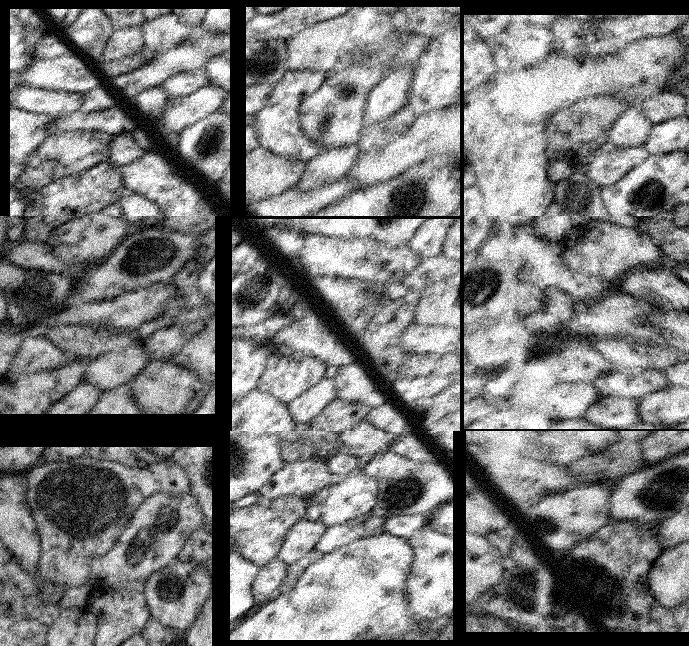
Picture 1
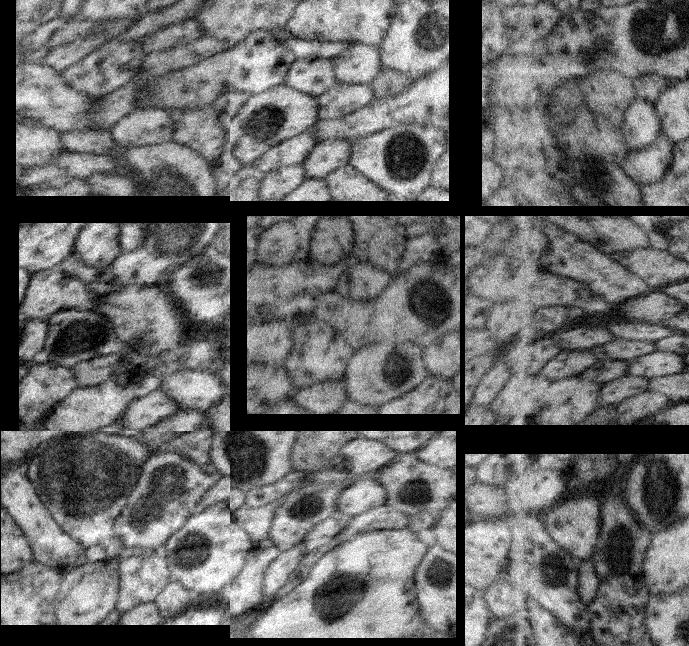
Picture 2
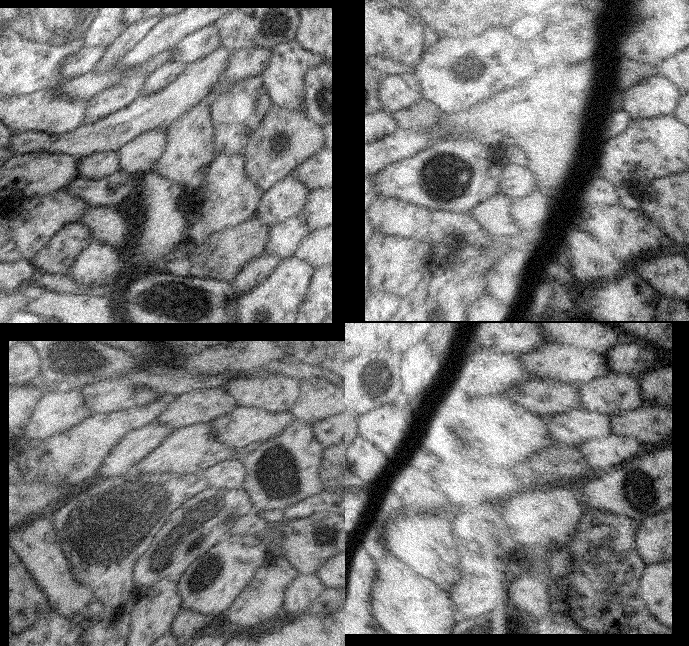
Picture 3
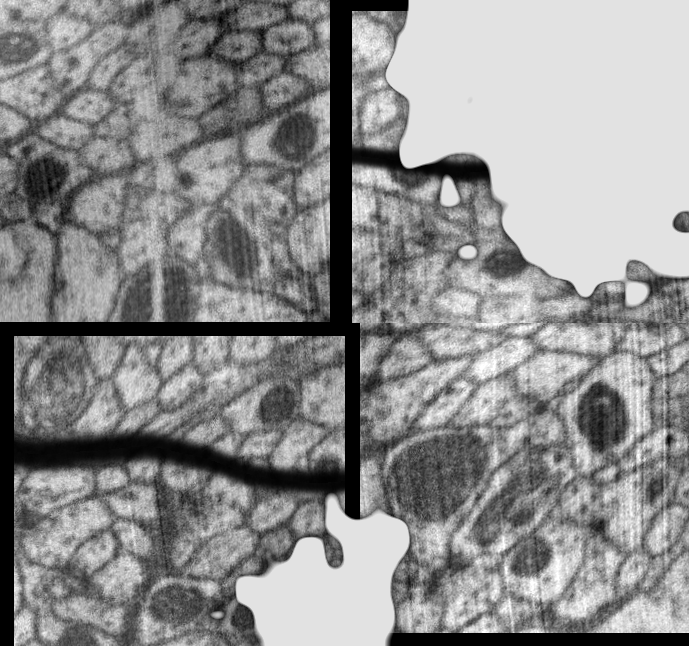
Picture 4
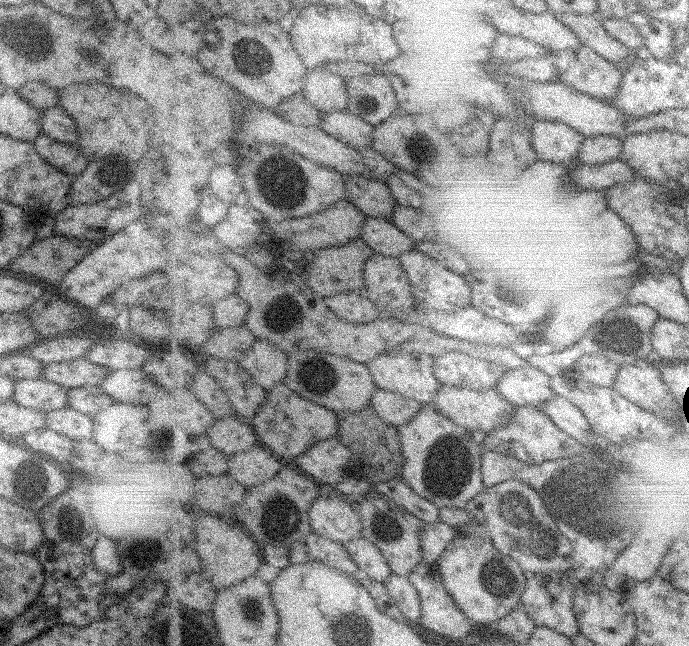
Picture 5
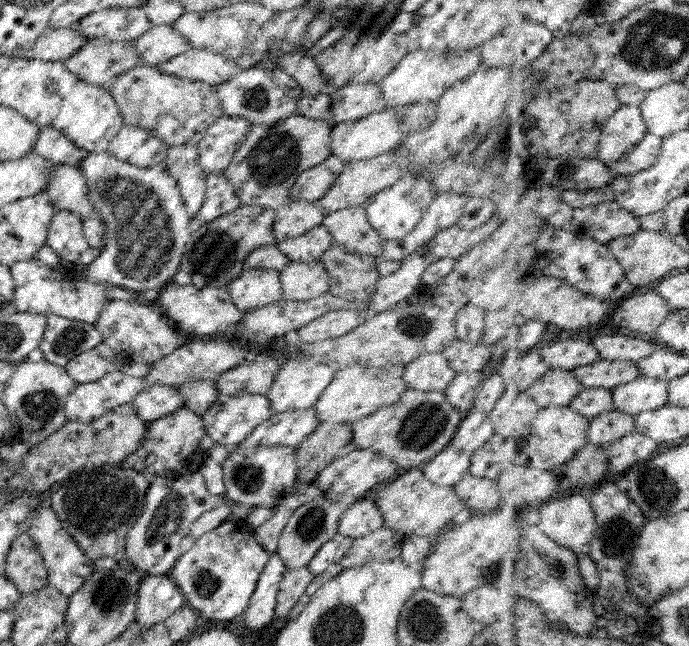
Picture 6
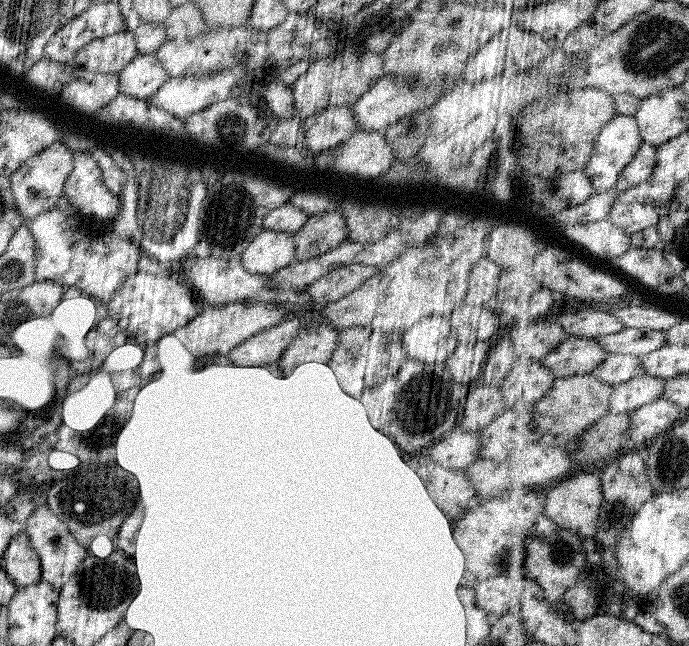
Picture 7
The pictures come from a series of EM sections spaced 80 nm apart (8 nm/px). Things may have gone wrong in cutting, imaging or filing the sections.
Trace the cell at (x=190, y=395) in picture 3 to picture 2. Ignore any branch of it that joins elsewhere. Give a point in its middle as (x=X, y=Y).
(x=200, y=390)

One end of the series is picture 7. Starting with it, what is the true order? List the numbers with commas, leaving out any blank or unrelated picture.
7, 6, 2, 5, 3, 4, 1

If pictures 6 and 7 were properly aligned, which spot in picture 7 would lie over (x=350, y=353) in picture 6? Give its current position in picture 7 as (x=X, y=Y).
(x=356, y=313)

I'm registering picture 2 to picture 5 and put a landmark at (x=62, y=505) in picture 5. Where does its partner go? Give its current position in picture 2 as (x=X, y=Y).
(x=626, y=526)

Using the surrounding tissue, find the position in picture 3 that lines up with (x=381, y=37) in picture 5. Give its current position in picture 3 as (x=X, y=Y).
(x=311, y=28)

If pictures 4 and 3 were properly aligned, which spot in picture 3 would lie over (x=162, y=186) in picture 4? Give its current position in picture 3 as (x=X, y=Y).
(x=492, y=537)

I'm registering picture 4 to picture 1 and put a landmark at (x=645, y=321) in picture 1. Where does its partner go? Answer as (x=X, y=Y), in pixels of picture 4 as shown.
(x=661, y=313)

